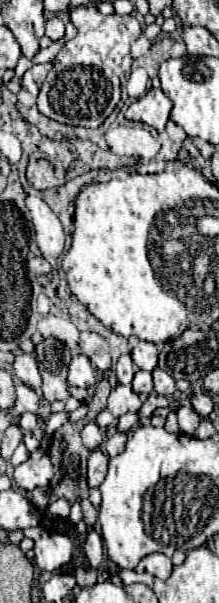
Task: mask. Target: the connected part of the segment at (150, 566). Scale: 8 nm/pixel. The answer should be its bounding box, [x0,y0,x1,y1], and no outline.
[135,552,173,580]

